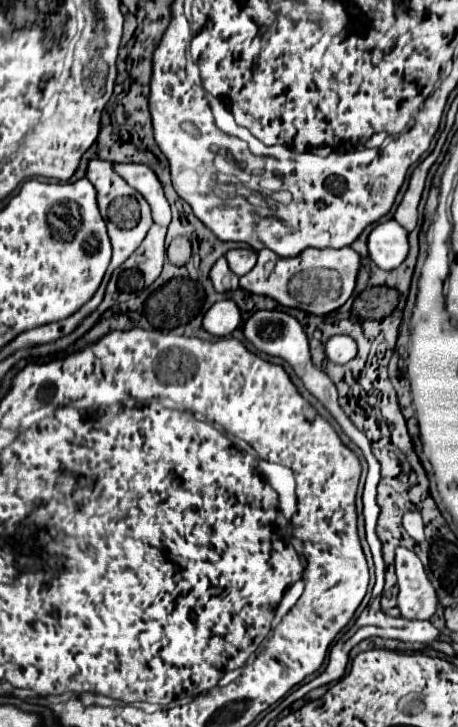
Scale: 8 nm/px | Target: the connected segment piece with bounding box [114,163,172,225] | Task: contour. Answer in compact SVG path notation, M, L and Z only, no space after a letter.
M116 163L114 169L118 175L122 175L122 179L126 179L126 183L130 187L140 191L144 195L144 199L150 203L154 223L170 225L170 221L172 221L170 203L164 195L162 183L158 181L156 173L148 165L136 165L136 163L128 163L128 165Z

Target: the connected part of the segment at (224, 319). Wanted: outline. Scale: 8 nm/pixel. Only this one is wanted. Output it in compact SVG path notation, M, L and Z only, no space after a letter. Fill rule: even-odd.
M230 299L214 303L210 311L204 315L204 329L216 337L230 335L240 323L242 323L240 307Z

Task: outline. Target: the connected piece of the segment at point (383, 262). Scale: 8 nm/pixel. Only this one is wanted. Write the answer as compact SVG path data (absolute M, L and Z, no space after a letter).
M394 219L380 223L368 237L368 251L380 269L396 269L408 257L408 231Z

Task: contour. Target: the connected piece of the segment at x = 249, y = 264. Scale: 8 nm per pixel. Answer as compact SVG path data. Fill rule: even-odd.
M232 249L226 253L226 259L228 259L228 265L230 269L242 277L246 275L248 271L254 269L256 261L258 261L258 253L254 249Z

